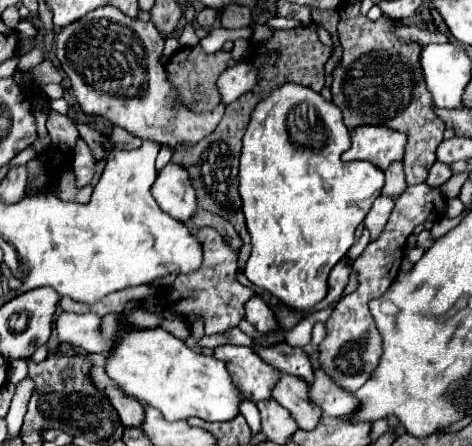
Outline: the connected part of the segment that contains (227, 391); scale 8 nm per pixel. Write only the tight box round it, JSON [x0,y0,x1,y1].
[102,315,244,423]

